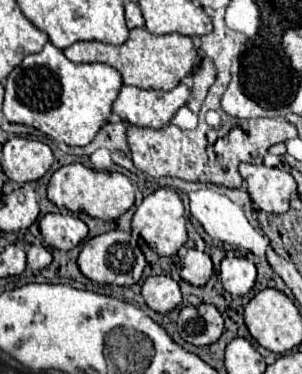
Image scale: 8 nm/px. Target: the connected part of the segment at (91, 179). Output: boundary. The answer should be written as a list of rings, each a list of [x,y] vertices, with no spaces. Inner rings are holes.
[[[70,163],[70,165],[64,165],[64,167],[60,167],[58,171],[52,173],[47,187],[47,197],[58,208],[65,207],[72,213],[86,213],[90,217],[110,221],[110,219],[118,219],[122,213],[126,213],[134,205],[134,187],[132,187],[132,181],[124,173],[96,171],[96,169],[90,169],[82,163]]]

